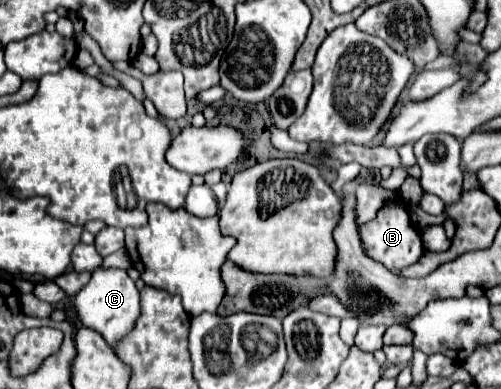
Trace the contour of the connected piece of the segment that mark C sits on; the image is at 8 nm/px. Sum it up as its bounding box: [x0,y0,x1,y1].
[72,269,140,349]

